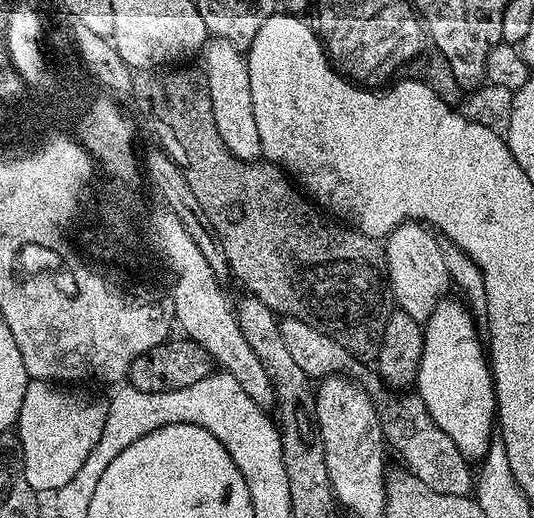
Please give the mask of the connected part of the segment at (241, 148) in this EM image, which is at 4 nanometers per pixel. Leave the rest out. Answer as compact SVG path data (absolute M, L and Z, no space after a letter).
M211 37L203 47L202 61L201 70L208 79L213 118L225 147L239 160L260 160L263 157L263 148L257 135L257 119L253 119L253 91L249 87L249 71L244 50L233 47L229 39Z

